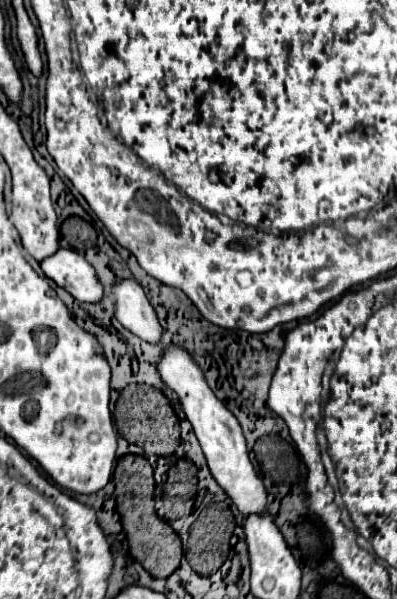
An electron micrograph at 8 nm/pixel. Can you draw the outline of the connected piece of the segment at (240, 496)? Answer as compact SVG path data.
M170 346L158 364L158 372L160 372L164 384L176 392L180 406L184 408L186 418L190 420L190 424L196 432L196 438L202 446L210 474L214 476L218 486L226 492L226 496L234 502L234 506L240 510L242 516L268 512L268 492L264 488L262 478L258 478L258 474L250 462L242 428L240 428L236 416L208 388L204 374L198 368L198 364L192 360L192 356L184 348Z

